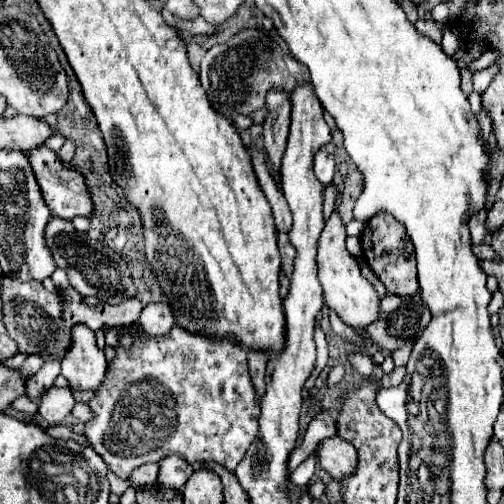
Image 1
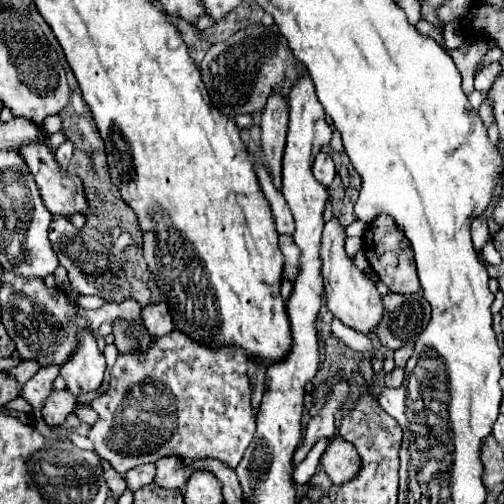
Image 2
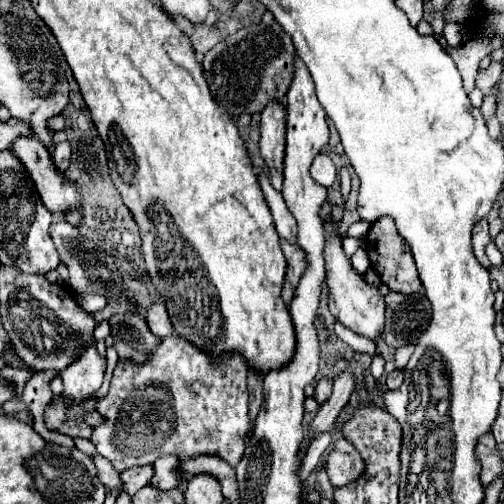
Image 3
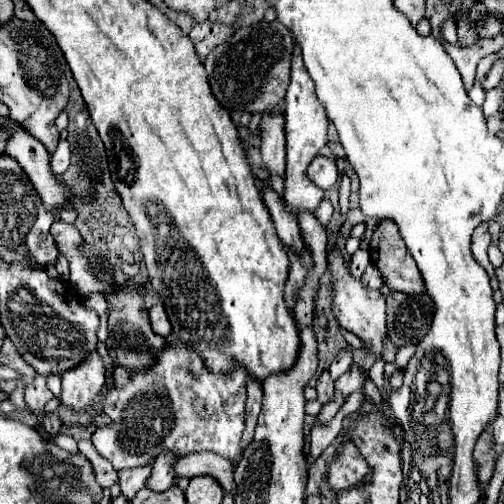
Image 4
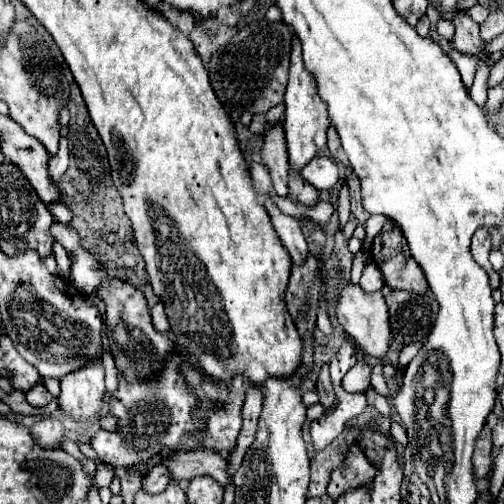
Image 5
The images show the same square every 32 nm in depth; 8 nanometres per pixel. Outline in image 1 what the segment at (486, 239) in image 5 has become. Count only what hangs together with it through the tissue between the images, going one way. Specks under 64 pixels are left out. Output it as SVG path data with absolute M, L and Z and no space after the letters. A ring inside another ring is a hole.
M484 206L480 212L476 212L474 216L470 216L470 220L468 220L470 236L472 236L472 242L474 242L474 244L482 244L482 242L484 242L484 236L486 236L484 220L486 220L486 206Z

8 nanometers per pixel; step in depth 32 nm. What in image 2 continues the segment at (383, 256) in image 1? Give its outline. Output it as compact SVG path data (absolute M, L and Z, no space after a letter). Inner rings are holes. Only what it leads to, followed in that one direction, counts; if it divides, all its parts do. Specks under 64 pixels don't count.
M380 214L368 224L368 228L364 232L364 252L366 252L366 258L368 258L370 266L372 266L372 270L388 286L390 292L414 294L414 292L420 290L416 264L412 260L412 246L406 240L404 232L398 228L398 224L392 220L392 216ZM372 250L374 250L374 258L372 258Z

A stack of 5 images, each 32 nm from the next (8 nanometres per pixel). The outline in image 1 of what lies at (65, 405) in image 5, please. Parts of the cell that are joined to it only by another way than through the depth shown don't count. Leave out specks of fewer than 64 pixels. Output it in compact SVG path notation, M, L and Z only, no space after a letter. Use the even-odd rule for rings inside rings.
M86 324L72 326L72 342L62 358L62 374L78 390L96 390L108 364L104 350L98 348L94 330Z

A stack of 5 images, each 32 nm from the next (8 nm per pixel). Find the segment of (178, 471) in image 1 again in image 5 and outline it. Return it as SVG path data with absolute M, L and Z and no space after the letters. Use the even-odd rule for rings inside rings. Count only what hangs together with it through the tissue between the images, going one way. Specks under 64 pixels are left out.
M158 462L158 464L152 468L152 472L148 472L148 476L144 478L142 490L150 492L150 494L160 494L160 492L166 490L166 486L170 484L170 480L172 480L172 476L170 476L168 468L166 468L162 462Z

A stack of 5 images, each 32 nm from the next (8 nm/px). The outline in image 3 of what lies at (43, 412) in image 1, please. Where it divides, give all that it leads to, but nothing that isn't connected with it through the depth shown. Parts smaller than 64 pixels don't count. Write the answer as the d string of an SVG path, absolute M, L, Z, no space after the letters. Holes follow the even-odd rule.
M62 394L52 398L50 406L44 410L44 420L46 420L46 426L50 430L58 430L60 424L64 424L64 420L66 420L66 406L70 406L70 404L72 404L72 400L64 398Z

